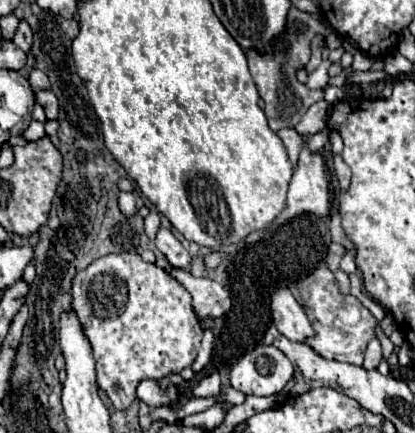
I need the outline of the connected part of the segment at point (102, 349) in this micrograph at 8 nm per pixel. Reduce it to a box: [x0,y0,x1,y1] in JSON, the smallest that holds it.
[72,253,204,411]

